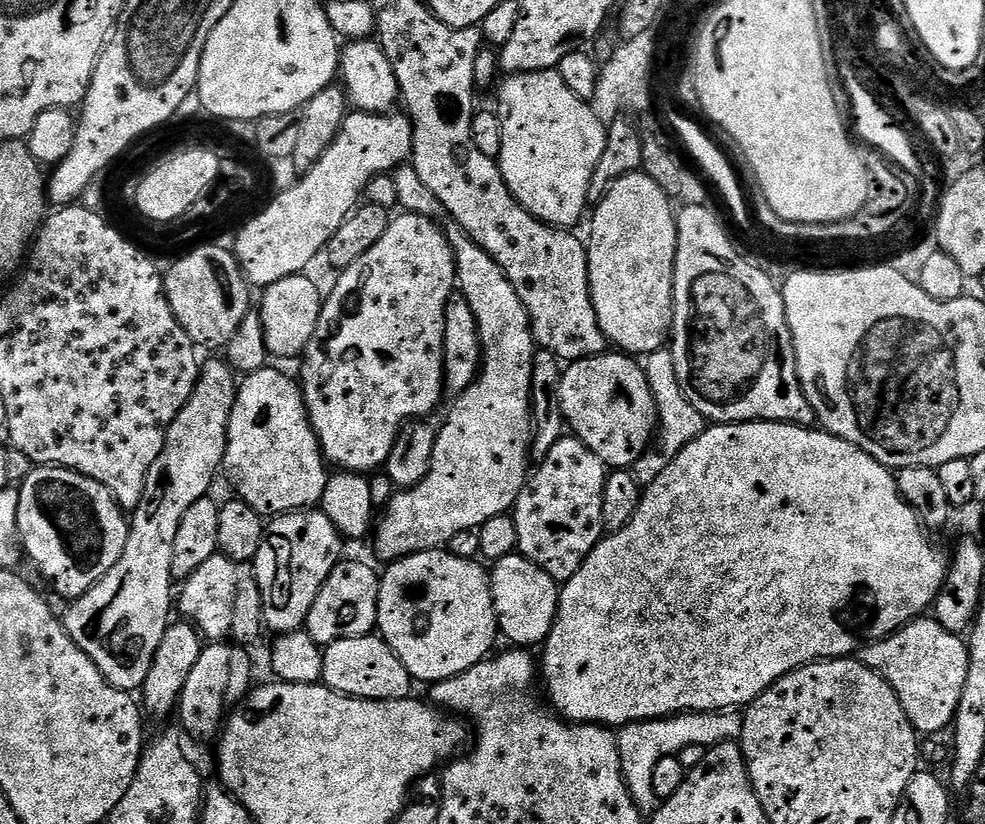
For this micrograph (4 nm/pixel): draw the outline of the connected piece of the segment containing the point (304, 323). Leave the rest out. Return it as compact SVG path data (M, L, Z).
M308 274L282 278L282 282L274 282L263 289L258 305L262 318L262 330L266 338L269 357L280 360L292 360L295 356L303 357L308 351L308 344L314 338L314 330L318 330L318 318L322 314L322 292Z

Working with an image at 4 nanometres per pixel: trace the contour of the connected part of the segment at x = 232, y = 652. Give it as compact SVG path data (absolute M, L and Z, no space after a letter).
M212 642L201 647L198 662L194 662L194 670L190 670L190 678L186 678L186 686L180 691L178 724L185 733L203 742L219 737L230 713L253 687L252 660L248 651L247 647L235 642Z

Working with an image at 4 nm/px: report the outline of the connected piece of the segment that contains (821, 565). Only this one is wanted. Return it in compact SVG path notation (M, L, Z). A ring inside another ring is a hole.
M747 420L744 424L717 424L705 427L704 432L690 446L686 446L676 455L658 474L658 478L653 484L647 485L643 489L640 497L638 510L634 510L634 518L620 532L605 535L597 544L595 550L582 562L578 574L574 578L563 581L560 590L560 609L556 615L554 626L550 630L548 639L542 645L544 651L544 664L542 660L542 684L548 687L548 696L552 699L551 707L563 719L574 724L603 724L605 728L619 730L625 724L637 724L639 720L660 720L663 716L679 716L682 712L722 712L725 710L740 710L752 704L762 695L767 688L774 686L786 674L790 674L796 668L805 668L808 664L817 663L821 660L838 660L851 657L859 653L860 649L873 640L881 640L890 634L894 634L904 624L909 624L911 620L923 617L924 612L933 607L936 602L936 595L946 583L946 577L950 567L949 561L944 560L944 556L932 545L932 540L928 536L923 524L916 517L916 512L900 496L900 491L896 485L896 477L893 469L887 468L885 464L878 463L870 454L866 454L858 446L846 442L842 438L832 435L831 432L817 430L812 426L801 426L798 424L779 424L773 420Z

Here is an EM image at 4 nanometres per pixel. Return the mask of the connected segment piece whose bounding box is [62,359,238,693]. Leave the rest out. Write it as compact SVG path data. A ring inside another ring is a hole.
M220 360L203 361L200 381L196 383L194 394L186 402L186 406L182 406L178 418L174 418L166 434L166 446L162 454L158 454L158 462L150 466L146 490L142 490L142 502L138 502L130 516L128 541L126 550L122 550L122 558L118 558L110 574L106 574L90 590L86 590L86 594L71 601L67 605L68 613L63 613L62 616L64 629L68 631L70 638L74 638L76 645L100 667L100 673L123 692L135 693L143 689L146 674L150 674L150 666L154 662L154 654L158 654L158 646L162 646L162 634L166 634L170 623L168 611L171 608L173 611L174 608L174 538L178 538L182 514L186 514L186 510L190 510L194 502L205 499L211 493L208 491L216 480L216 471L221 471L224 462L228 445L228 423L236 401L238 376L231 364Z

